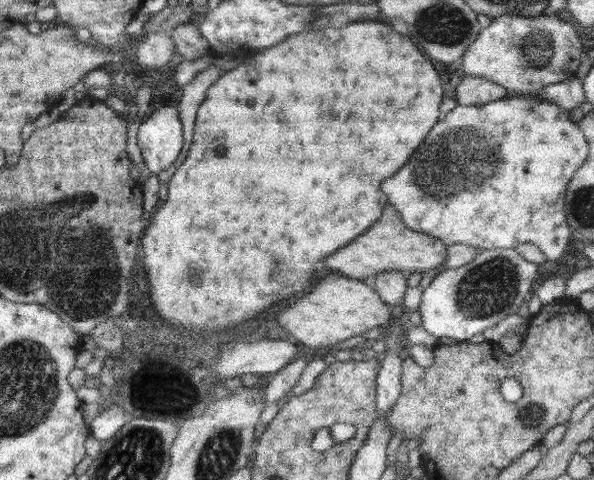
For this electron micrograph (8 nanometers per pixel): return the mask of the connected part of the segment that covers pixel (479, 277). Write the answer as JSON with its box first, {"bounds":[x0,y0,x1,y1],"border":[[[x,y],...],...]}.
{"bounds":[419,249,538,341],"border":[[[483,249],[477,253],[470,263],[456,269],[444,269],[434,274],[428,287],[422,292],[419,312],[422,320],[421,326],[436,338],[452,337],[456,341],[471,341],[480,339],[486,329],[494,327],[510,314],[518,313],[523,301],[529,300],[532,292],[532,281],[538,274],[538,264],[522,259],[516,249]]]}

